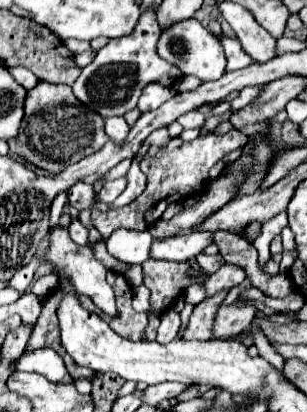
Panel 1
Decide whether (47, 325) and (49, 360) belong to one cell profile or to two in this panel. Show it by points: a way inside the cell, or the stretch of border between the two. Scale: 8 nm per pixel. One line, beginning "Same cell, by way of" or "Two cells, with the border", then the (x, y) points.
Two cells, with the border (25, 352), (32, 352), (42, 350), (43, 348), (50, 348), (51, 350), (56, 351), (56, 353), (58, 353), (60, 357), (62, 357), (70, 373)

